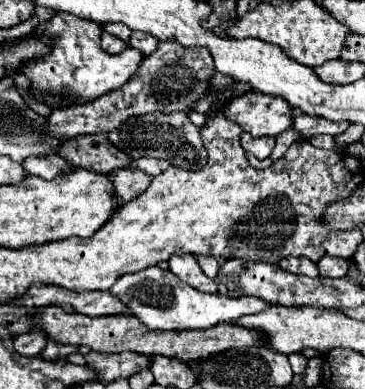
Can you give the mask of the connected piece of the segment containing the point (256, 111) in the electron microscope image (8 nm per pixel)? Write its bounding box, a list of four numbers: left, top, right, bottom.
[221,91,291,137]

